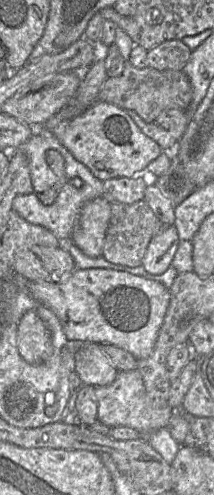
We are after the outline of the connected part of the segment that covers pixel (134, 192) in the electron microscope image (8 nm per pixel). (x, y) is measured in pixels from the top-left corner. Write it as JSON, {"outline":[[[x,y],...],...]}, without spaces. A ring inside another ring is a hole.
{"outline":[[[112,178],[103,181],[101,196],[109,203],[132,204],[144,198],[146,186],[142,178]]]}

